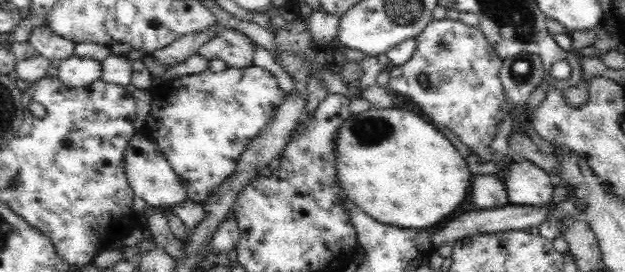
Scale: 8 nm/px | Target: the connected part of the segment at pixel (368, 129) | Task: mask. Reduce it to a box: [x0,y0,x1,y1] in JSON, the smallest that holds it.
[336,107,472,230]

